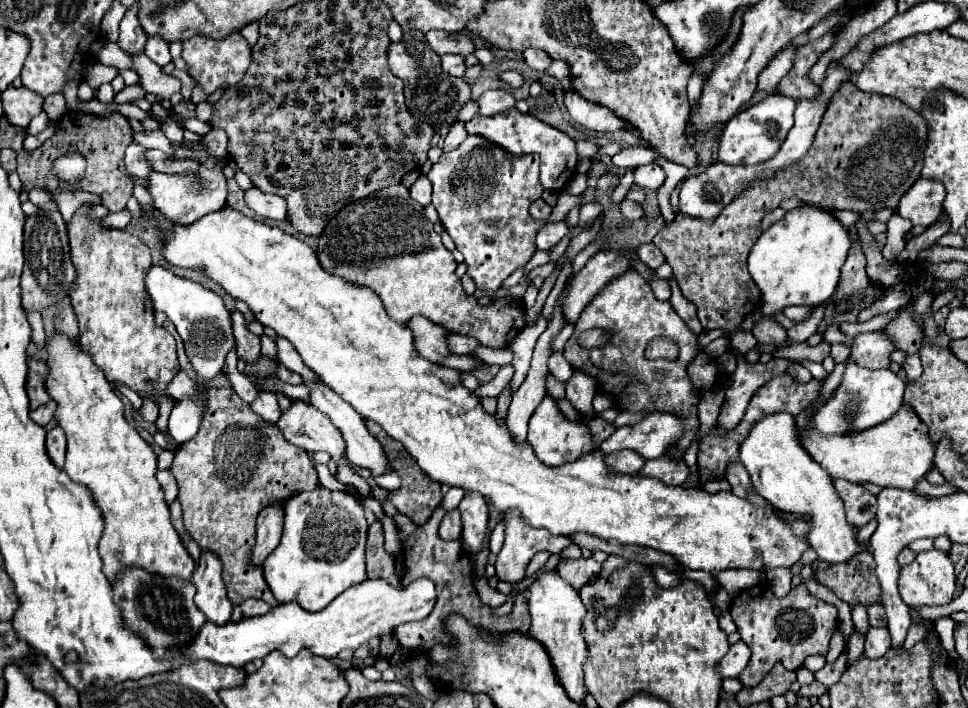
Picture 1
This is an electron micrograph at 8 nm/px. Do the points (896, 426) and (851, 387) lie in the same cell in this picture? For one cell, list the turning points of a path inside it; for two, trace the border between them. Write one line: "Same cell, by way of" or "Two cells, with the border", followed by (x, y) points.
Two cells, with the border (823, 435), (847, 436), (848, 434), (852, 435), (869, 431), (870, 428), (883, 424), (886, 420), (892, 418), (903, 405)

